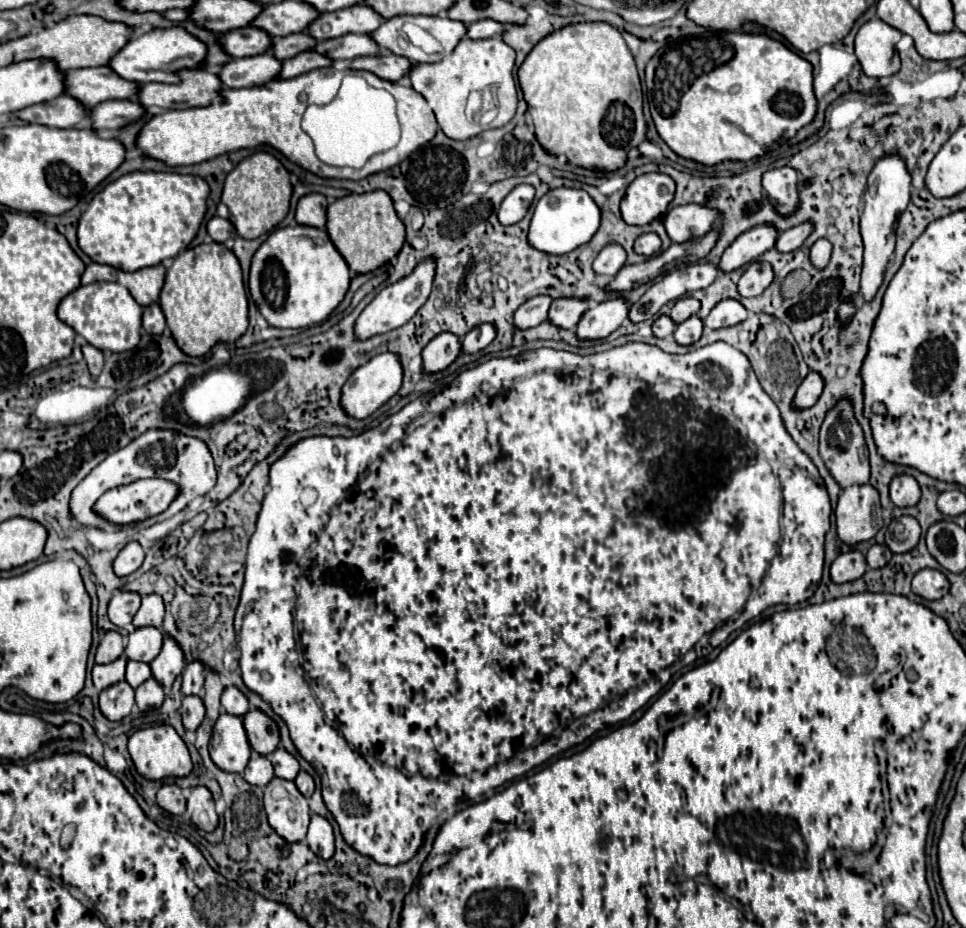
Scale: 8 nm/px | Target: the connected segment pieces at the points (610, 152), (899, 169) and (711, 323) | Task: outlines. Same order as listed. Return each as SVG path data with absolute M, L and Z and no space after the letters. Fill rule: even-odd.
M578 22L578 24L568 24L552 34L548 34L546 38L542 38L526 56L526 60L522 62L522 66L518 68L518 82L520 88L524 92L524 100L528 102L528 112L532 114L534 120L534 128L536 128L536 138L538 142L550 152L550 154L566 154L566 158L582 168L600 168L600 170L616 170L622 168L626 162L626 148L628 146L636 146L646 138L646 120L642 114L642 88L640 88L640 76L634 64L634 56L622 36L622 32L614 26L610 26L608 22Z
M898 152L882 156L874 164L868 176L868 188L864 192L864 210L860 214L860 232L862 232L862 242L864 242L860 294L864 302L874 300L878 288L882 286L884 270L896 248L896 220L900 218L900 212L904 212L904 208L910 204L910 186L912 186L912 176L906 168L904 158Z
M720 300L712 312L704 318L704 324L708 328L726 328L726 326L734 326L742 320L748 318L748 310L738 302L738 300Z

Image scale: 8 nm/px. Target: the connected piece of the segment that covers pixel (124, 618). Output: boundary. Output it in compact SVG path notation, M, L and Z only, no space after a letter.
M128 590L116 592L108 604L110 622L116 624L118 628L126 628L132 624L132 618L138 612L138 608L140 608L140 594L138 592L128 592Z

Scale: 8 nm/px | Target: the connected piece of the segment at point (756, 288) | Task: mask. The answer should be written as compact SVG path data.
M752 262L738 282L738 292L742 296L762 294L774 280L772 266L768 262Z

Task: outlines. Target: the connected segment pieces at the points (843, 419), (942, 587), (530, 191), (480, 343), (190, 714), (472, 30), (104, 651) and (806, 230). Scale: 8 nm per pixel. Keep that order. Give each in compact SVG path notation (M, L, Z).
M840 398L832 410L828 410L822 428L820 428L820 456L826 462L830 474L836 478L840 488L848 488L854 484L866 484L870 478L868 466L868 448L864 442L864 432L852 412L852 402L848 398Z
M924 568L920 570L914 580L912 580L912 590L926 598L926 600L938 600L942 596L948 594L950 590L950 582L944 576L944 572L940 570L932 570L932 568Z
M520 184L520 186L516 186L506 198L504 198L504 202L502 202L502 206L500 206L500 210L498 210L498 220L502 222L502 224L516 224L516 222L520 222L524 216L526 216L526 212L528 212L528 208L530 208L530 204L532 204L532 200L534 200L534 188L530 186L530 184Z
M488 322L478 324L462 338L462 352L474 354L474 352L486 348L494 338L496 338L496 328L492 328L492 324L488 324Z
M184 696L182 700L182 720L184 720L184 728L186 730L196 730L200 726L200 722L204 720L206 708L204 708L204 700L200 696Z
M478 20L476 24L470 24L466 32L468 38L492 38L500 34L502 34L502 24L494 20Z
M106 632L96 650L96 664L114 662L124 654L124 638L118 632Z
M804 222L804 224L798 224L786 232L782 232L776 240L776 250L780 252L792 252L796 248L800 248L804 244L804 240L812 234L812 224Z

